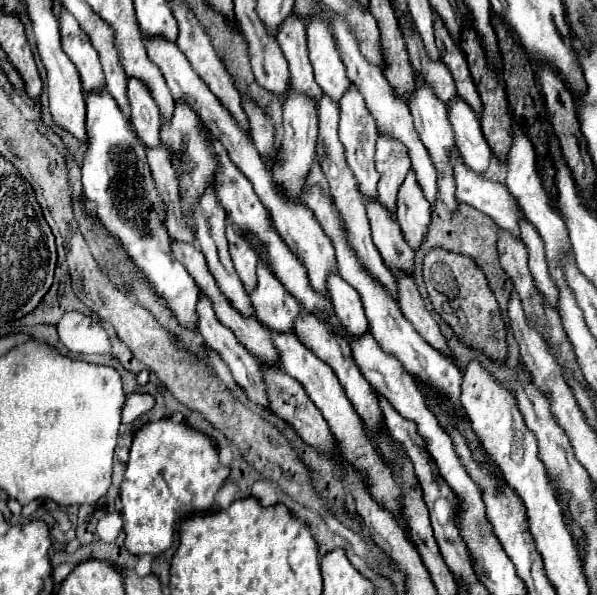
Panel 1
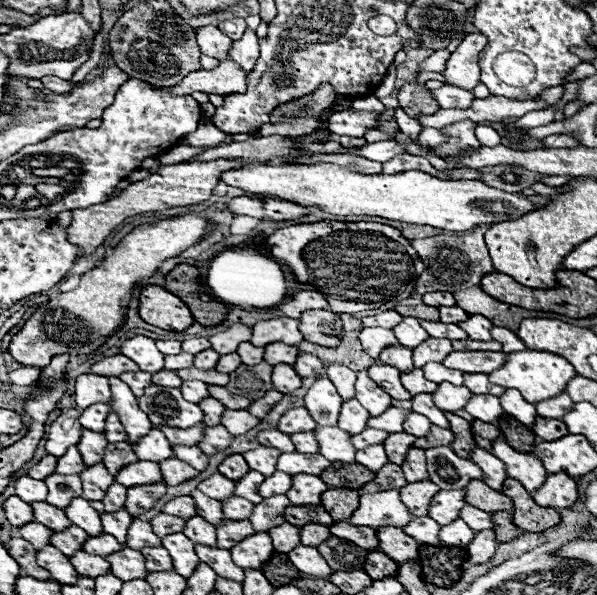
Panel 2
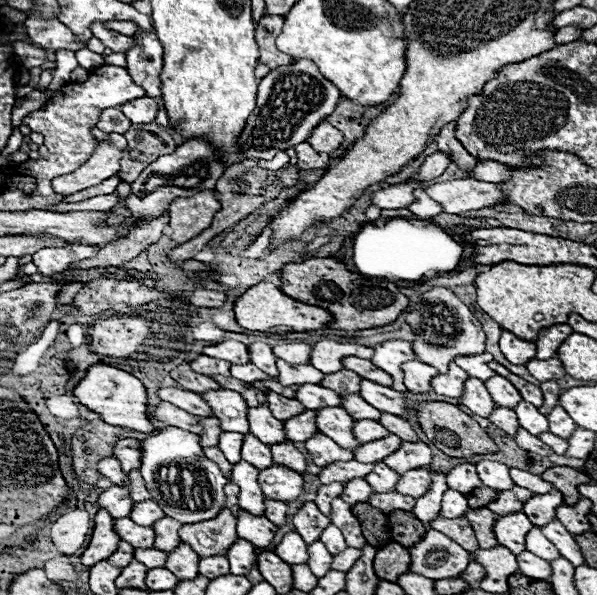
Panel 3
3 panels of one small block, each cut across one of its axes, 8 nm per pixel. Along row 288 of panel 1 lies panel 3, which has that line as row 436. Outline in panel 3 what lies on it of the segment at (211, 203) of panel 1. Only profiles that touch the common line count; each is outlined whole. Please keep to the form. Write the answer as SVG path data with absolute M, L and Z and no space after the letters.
M224 432L220 436L220 450L224 452L226 460L230 464L236 464L240 462L240 448L242 448L242 442L244 442L244 434L236 434L236 432Z

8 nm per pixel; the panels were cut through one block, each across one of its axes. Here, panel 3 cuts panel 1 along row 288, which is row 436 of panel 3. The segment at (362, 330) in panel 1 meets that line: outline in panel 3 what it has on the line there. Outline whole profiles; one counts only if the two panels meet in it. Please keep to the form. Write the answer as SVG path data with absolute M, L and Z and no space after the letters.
M320 408L316 410L316 424L322 434L330 436L338 446L344 446L346 450L356 450L360 442L354 438L354 420L344 408Z

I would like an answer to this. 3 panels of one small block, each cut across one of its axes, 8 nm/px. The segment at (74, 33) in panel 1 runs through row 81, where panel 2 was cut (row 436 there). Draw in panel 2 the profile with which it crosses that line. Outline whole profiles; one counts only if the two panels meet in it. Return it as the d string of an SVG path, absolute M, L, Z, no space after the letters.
M82 430L82 438L78 442L78 450L84 458L86 466L94 466L96 462L102 462L102 454L106 448L108 440L104 438L102 432L92 432L92 430Z

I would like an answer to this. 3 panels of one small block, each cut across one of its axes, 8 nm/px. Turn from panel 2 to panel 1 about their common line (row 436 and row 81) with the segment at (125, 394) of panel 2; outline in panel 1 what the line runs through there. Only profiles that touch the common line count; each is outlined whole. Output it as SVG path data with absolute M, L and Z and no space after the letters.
M130 78L128 80L128 100L130 100L130 108L132 108L132 126L136 128L140 140L148 146L148 148L156 148L162 144L160 140L160 112L156 108L156 102L152 100L148 88L144 86L144 82Z

